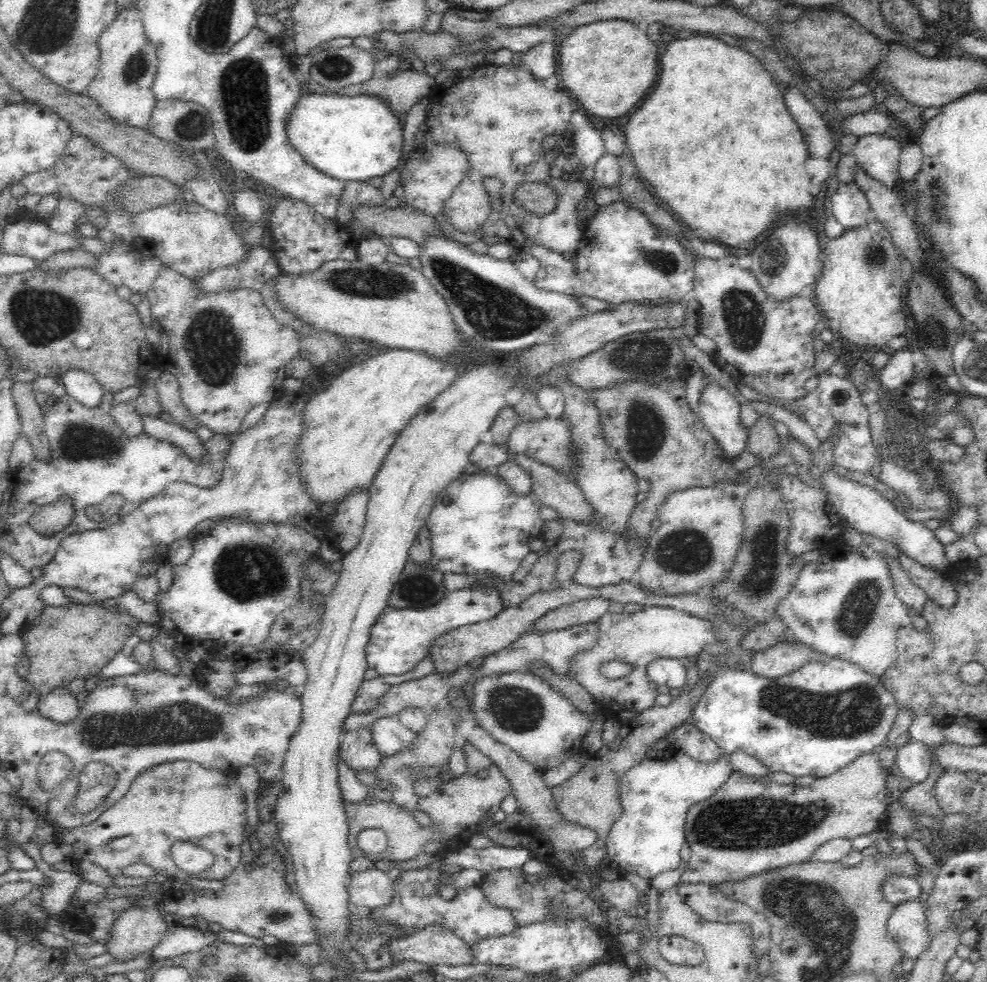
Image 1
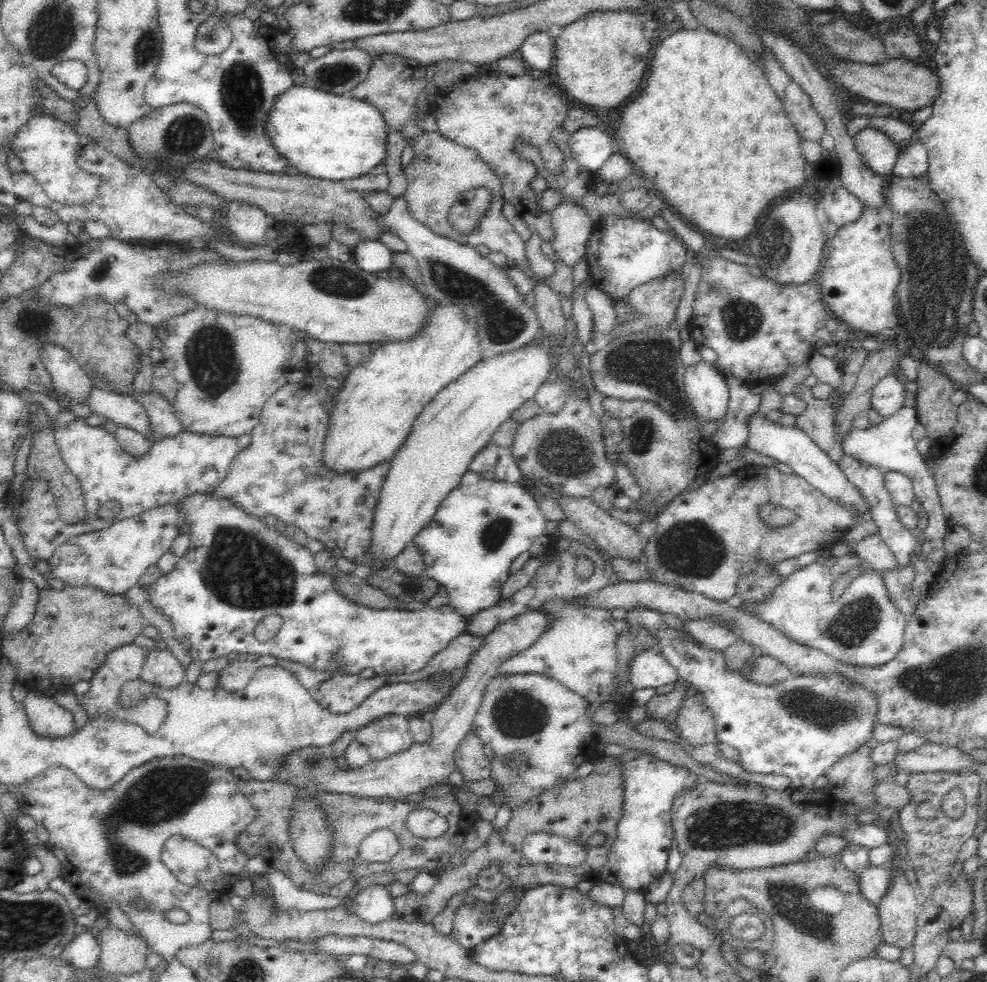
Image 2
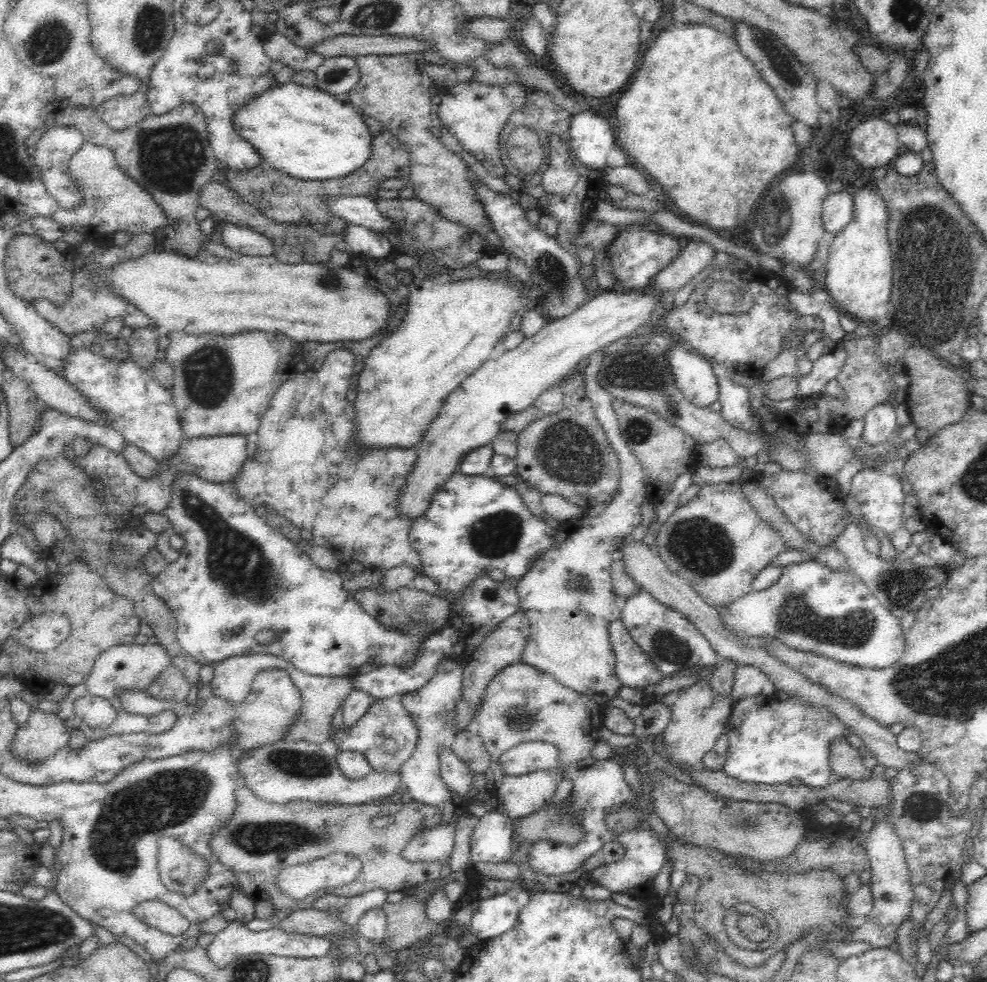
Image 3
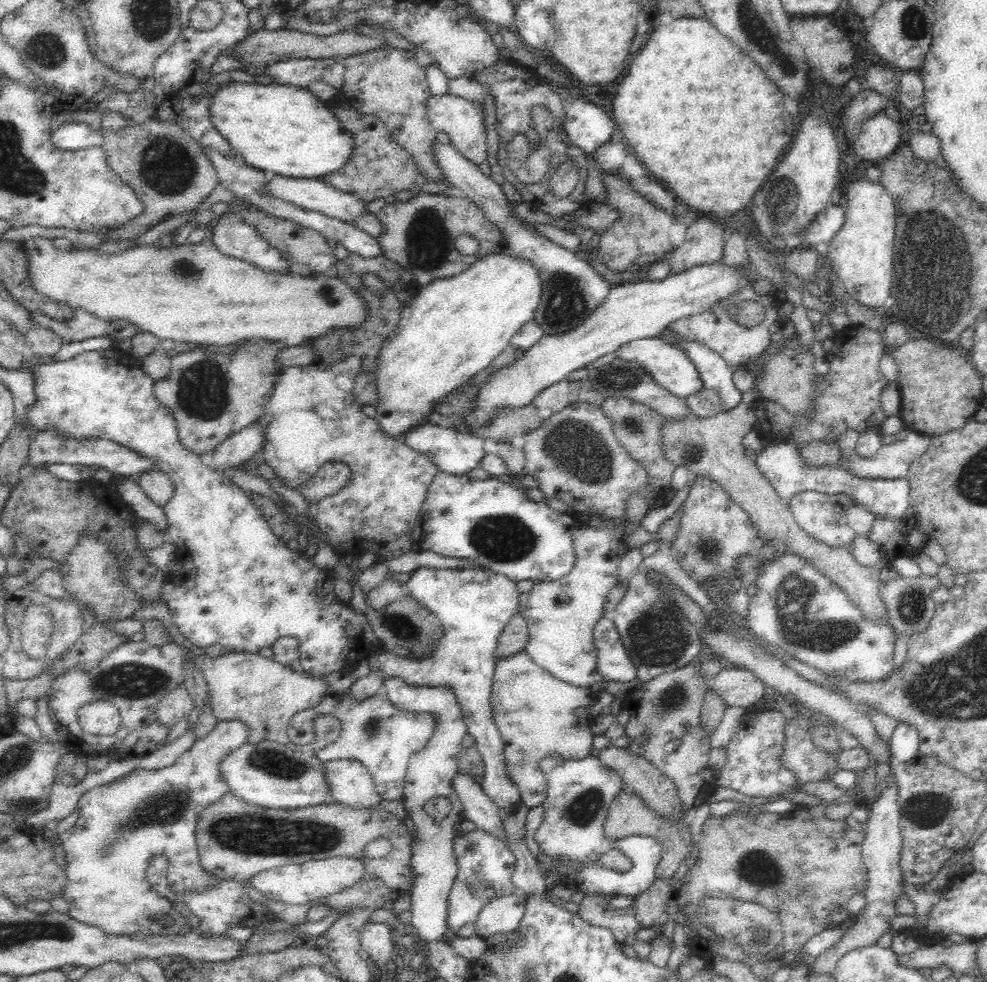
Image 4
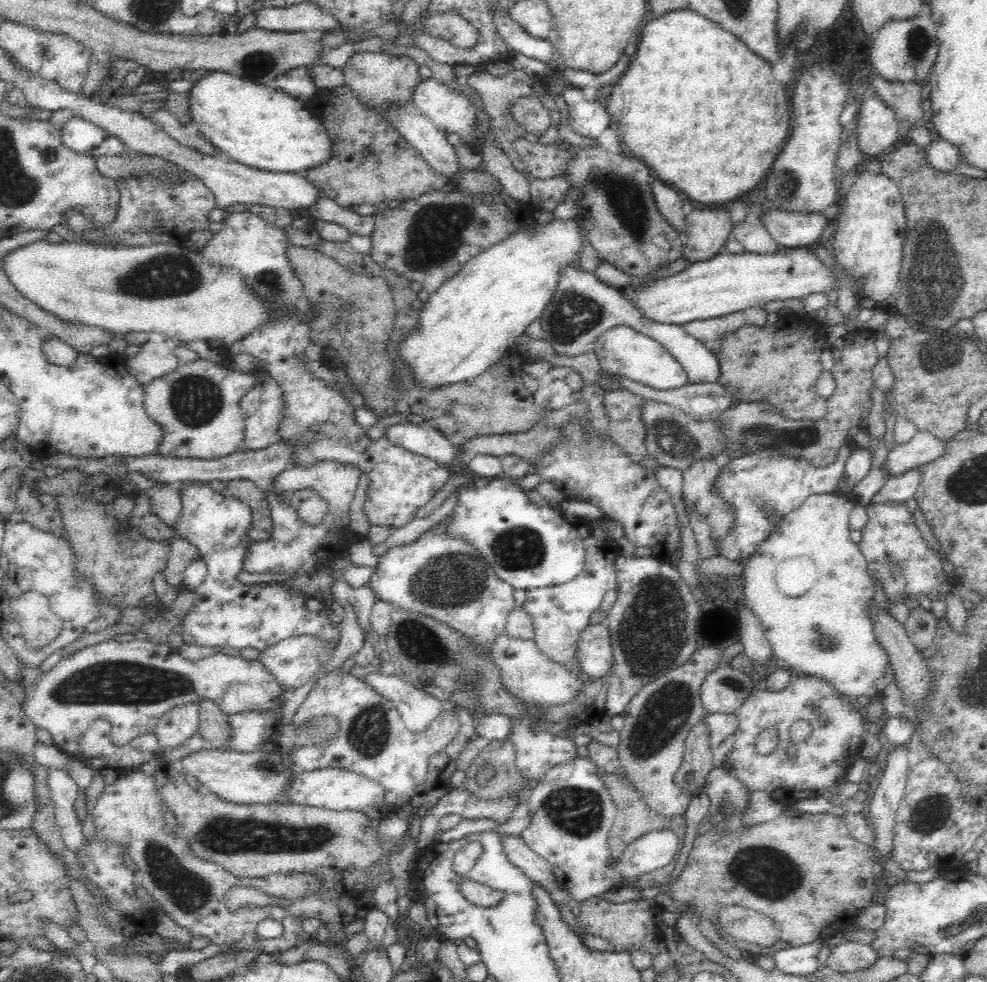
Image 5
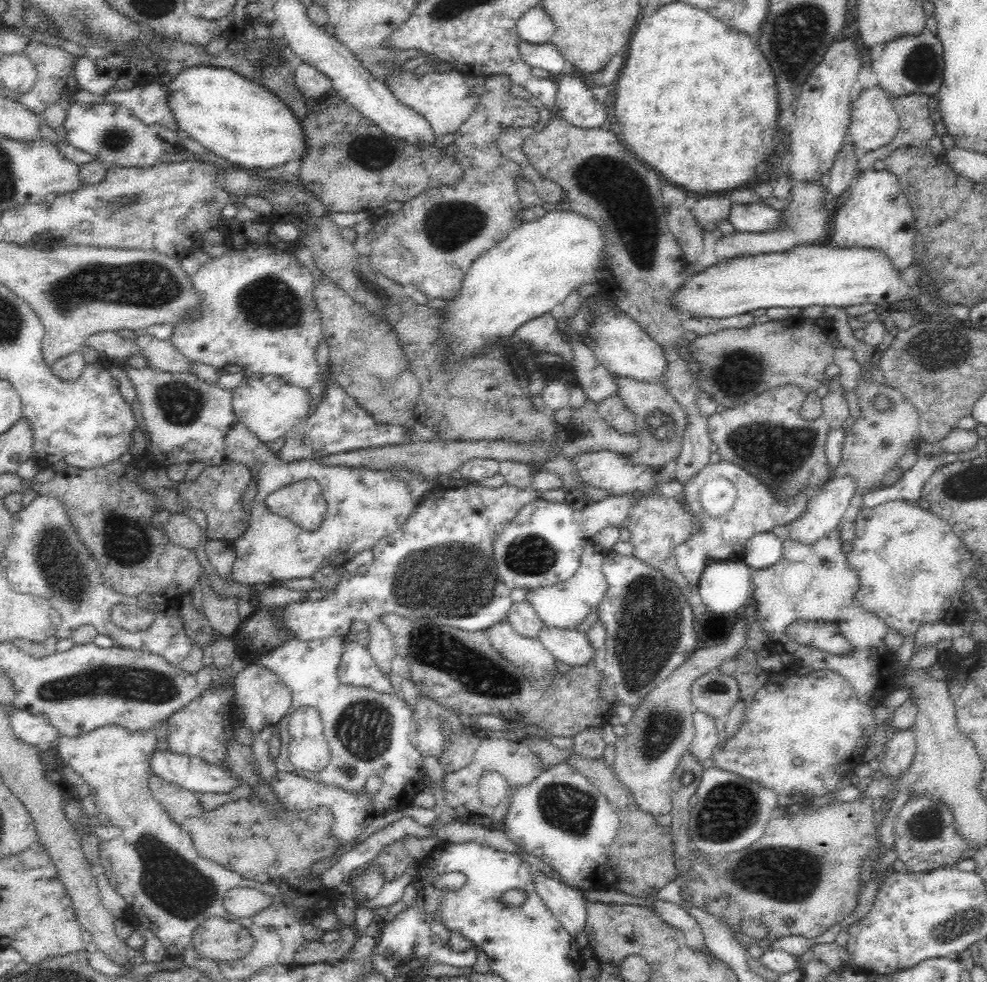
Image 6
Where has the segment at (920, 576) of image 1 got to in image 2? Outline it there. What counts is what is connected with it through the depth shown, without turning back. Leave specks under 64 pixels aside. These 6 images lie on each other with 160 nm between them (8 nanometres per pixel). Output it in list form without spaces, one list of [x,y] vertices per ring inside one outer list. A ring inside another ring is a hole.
[[[848,456],[842,458],[839,467],[846,476],[846,479],[851,482],[851,484],[859,490],[864,503],[866,503],[866,508],[869,510],[874,524],[878,527],[878,532],[884,539],[884,543],[889,547],[889,550],[896,557],[896,561],[900,565],[908,565],[911,563],[910,554],[914,551],[914,547],[917,544],[916,533],[910,529],[906,529],[901,523],[900,517],[898,517],[898,506],[892,500],[892,495],[890,491],[886,489],[886,477],[884,477],[884,471],[881,471],[878,467],[873,467],[870,465],[863,464],[862,462],[857,462]]]

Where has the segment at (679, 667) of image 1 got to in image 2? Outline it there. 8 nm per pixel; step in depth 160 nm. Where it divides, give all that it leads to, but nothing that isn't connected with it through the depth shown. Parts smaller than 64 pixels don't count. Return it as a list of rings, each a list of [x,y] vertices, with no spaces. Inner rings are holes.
[[[656,647],[636,652],[628,662],[628,681],[634,689],[657,689],[680,681],[676,669],[660,655]]]

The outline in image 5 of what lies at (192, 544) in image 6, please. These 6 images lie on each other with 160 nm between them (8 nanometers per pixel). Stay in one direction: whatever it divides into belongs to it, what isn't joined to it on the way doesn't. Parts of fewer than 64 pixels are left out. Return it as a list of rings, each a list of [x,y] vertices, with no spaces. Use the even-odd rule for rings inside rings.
[[[179,483],[160,484],[158,488],[152,488],[147,494],[152,504],[150,512],[162,519],[162,522],[168,527],[175,528],[182,512]]]

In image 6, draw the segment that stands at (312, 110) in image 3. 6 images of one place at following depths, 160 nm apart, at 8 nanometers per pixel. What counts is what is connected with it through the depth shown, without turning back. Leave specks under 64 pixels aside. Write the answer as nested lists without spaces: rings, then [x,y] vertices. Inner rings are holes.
[[[209,65],[182,69],[163,88],[168,107],[176,119],[176,127],[188,133],[193,141],[202,144],[206,152],[213,152],[246,168],[280,167],[293,158],[304,156],[304,131],[300,119],[290,111],[290,107],[264,85],[252,84],[249,79],[231,69]]]

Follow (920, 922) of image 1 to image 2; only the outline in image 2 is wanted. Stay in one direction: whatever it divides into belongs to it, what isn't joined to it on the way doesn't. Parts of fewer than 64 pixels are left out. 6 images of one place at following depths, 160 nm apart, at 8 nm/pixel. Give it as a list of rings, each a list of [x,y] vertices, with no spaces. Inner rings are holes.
[[[891,852],[892,859],[886,864],[888,874],[887,892],[876,905],[880,918],[883,941],[898,948],[906,948],[915,940],[915,927],[920,909],[916,888],[906,879],[898,855]]]

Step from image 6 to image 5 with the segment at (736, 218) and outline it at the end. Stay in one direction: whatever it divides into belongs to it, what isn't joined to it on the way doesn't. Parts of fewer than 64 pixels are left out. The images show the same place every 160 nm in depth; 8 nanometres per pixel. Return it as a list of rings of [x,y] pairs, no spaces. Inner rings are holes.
[[[770,208],[770,210],[760,216],[762,225],[770,236],[780,245],[781,248],[808,247],[808,244],[816,242],[816,238],[822,234],[826,219],[821,213],[800,213],[796,211],[784,211],[782,209]]]

